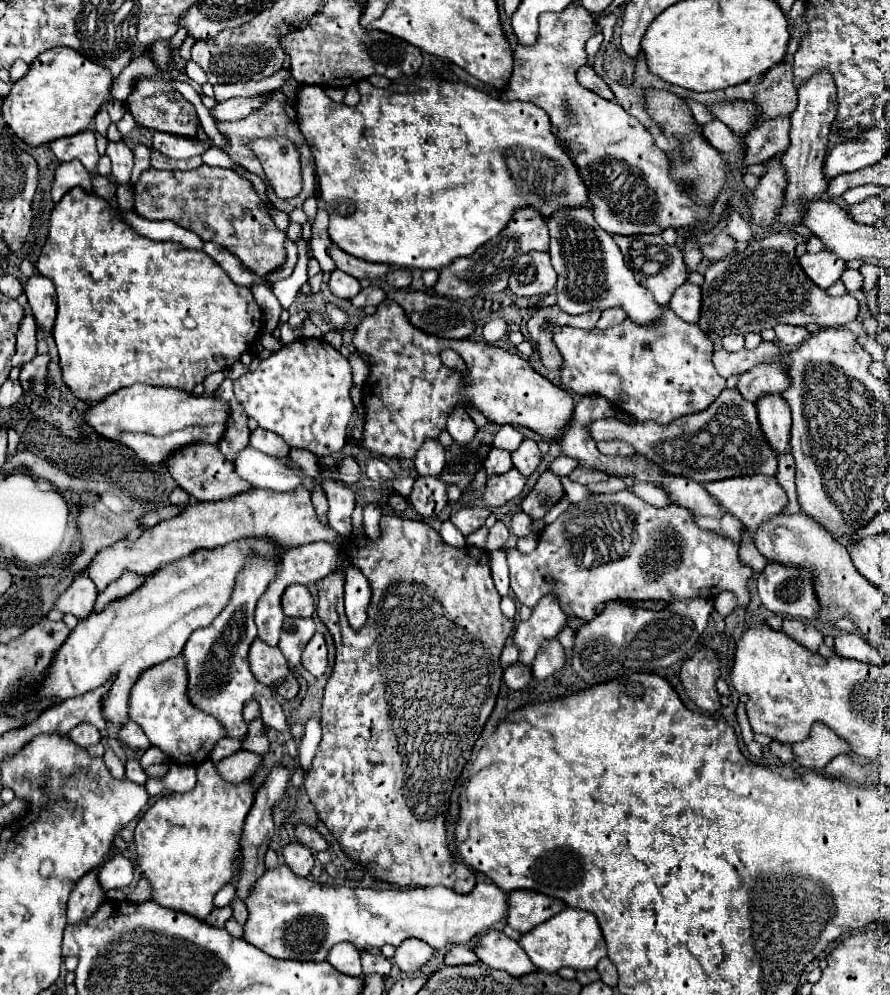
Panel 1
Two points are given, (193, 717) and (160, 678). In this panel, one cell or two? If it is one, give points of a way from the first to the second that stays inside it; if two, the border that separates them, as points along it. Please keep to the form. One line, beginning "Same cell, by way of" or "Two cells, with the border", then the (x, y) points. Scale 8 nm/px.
Same cell, by way of (170, 694)

